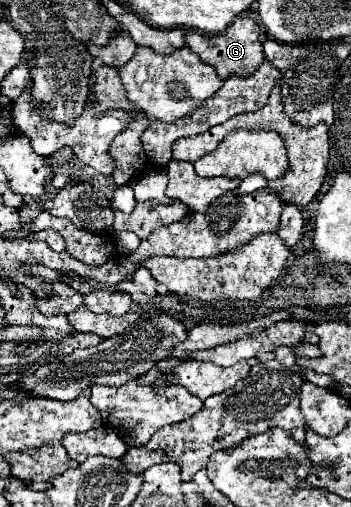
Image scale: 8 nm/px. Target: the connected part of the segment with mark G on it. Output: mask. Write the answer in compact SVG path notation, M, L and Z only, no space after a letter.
M237 17L235 23L217 37L203 37L197 31L187 31L185 33L185 45L193 53L197 53L203 63L215 67L215 71L221 79L227 79L229 75L245 77L245 75L253 73L265 61L263 47L261 47L261 29L251 17Z

